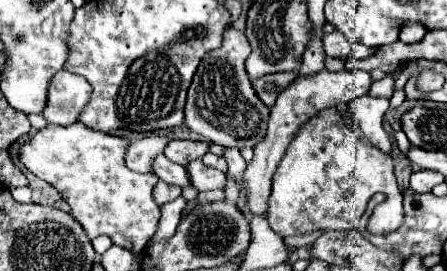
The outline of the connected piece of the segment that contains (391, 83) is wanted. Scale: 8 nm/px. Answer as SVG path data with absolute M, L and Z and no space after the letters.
M387 74L383 80L373 82L373 86L371 86L369 94L371 94L371 96L373 96L373 94L375 94L375 96L379 96L379 92L389 92L389 98L391 98L393 88L395 88L395 78L393 78L393 74Z

